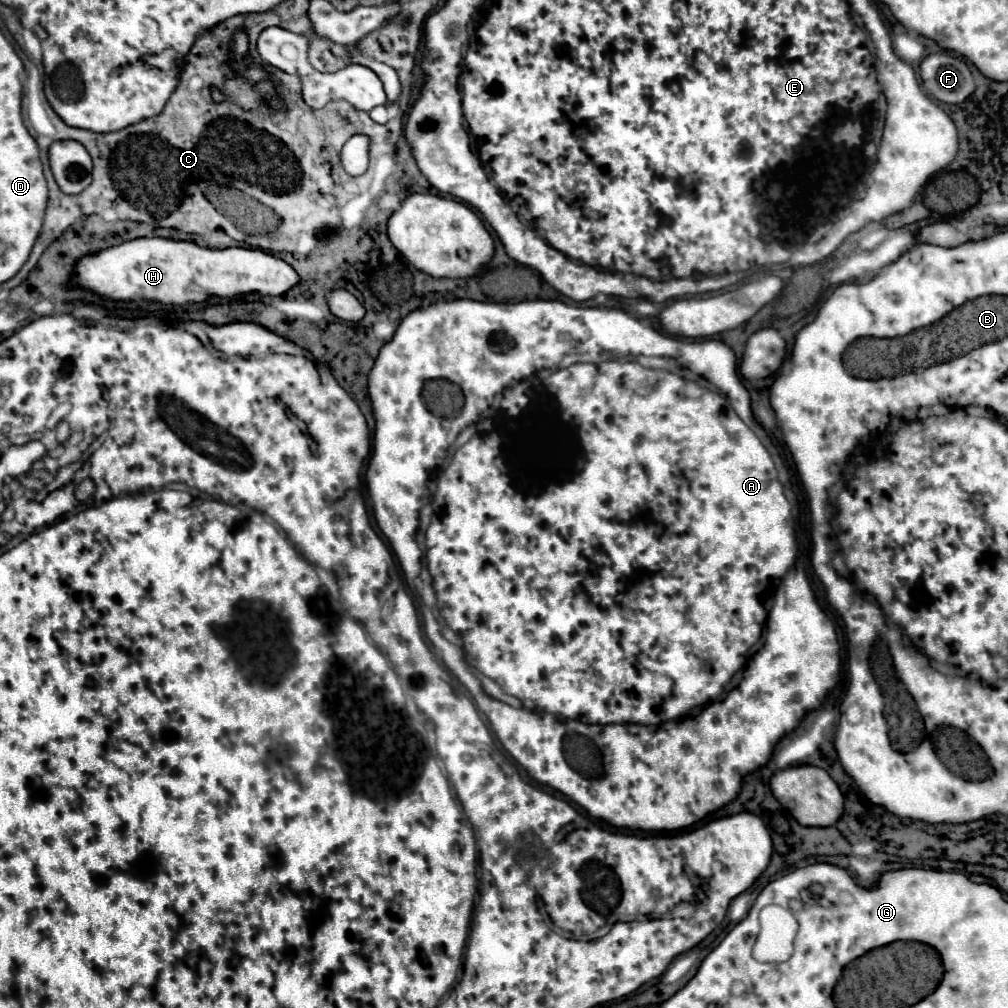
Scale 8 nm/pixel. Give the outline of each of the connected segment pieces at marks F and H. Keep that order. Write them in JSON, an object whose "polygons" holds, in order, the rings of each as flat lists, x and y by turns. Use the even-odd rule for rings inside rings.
{"polygons":[[[931,54,921,62,919,70,925,90,941,102,959,104,975,90,967,64,951,54]],[[137,238,85,256,75,266,75,284,107,300,147,298,163,304,201,302,207,296,259,292,281,296,299,282,297,272,281,258,257,248,205,248,197,242,169,238]]]}

